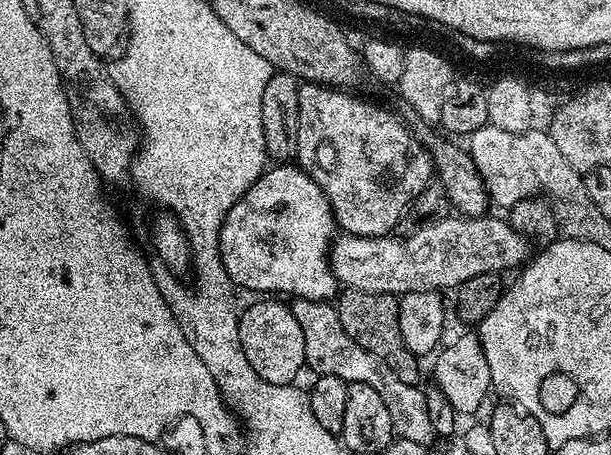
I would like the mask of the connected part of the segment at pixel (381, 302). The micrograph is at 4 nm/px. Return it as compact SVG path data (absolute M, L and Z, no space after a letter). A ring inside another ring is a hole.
M344 289L339 294L334 308L342 323L342 331L346 331L346 335L350 335L350 339L354 339L354 343L358 343L358 347L370 351L370 355L374 355L374 359L378 359L383 365L390 367L390 371L394 371L394 375L398 375L398 379L402 379L402 383L410 383L414 386L421 384L421 362L409 351L406 343L402 343L402 335L398 331L400 303L397 294L370 295L370 291Z

